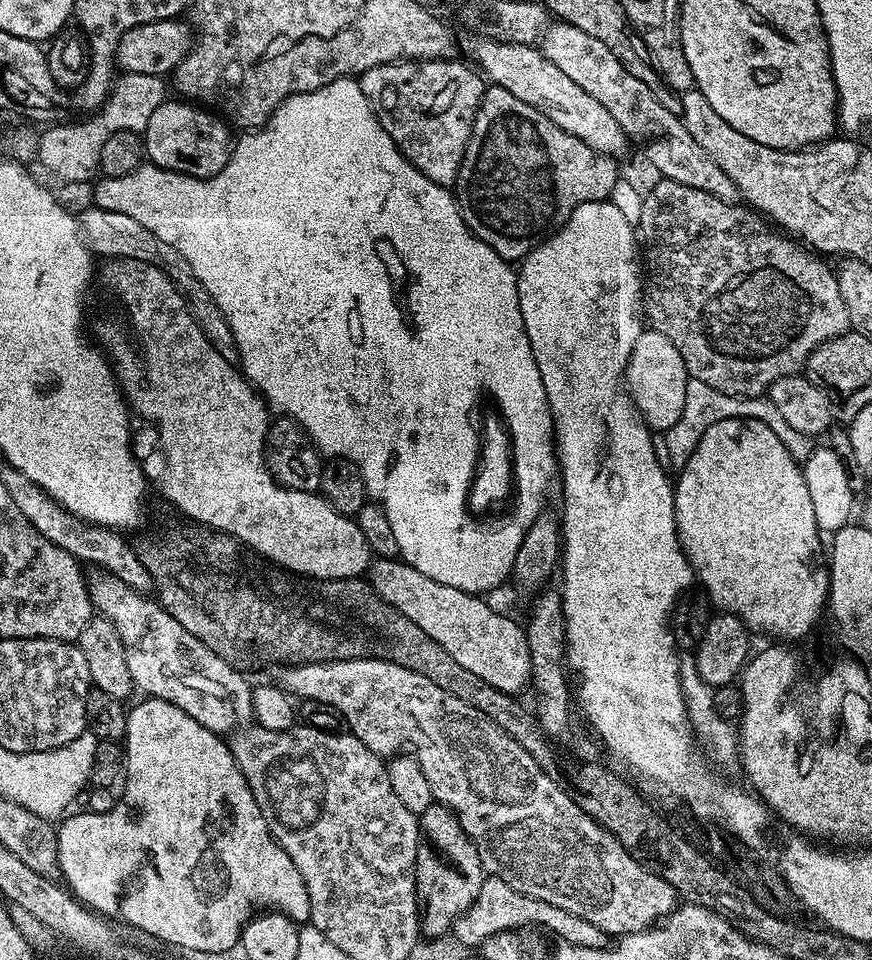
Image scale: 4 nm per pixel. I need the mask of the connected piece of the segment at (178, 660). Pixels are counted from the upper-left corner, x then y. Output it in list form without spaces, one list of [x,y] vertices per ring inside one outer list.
[[[93,571],[87,582],[93,609],[114,622],[114,630],[118,630],[118,638],[122,638],[126,650],[130,678],[139,691],[140,688],[144,691],[145,697],[165,700],[178,706],[178,710],[186,710],[198,726],[206,726],[206,730],[217,736],[227,737],[253,723],[253,685],[248,684],[238,669],[231,668],[225,657],[198,642],[198,638],[155,599],[136,592],[109,572]]]

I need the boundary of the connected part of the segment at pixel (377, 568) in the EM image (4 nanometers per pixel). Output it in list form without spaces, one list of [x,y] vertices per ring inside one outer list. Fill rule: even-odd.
[[[399,558],[377,559],[370,568],[370,587],[381,600],[434,638],[434,642],[438,642],[462,670],[478,674],[482,682],[490,682],[490,686],[509,694],[520,694],[524,687],[529,687],[532,655],[528,649],[528,633],[512,621],[511,615],[503,616],[498,610],[490,610],[483,595],[442,586],[442,582],[418,574],[414,566]]]

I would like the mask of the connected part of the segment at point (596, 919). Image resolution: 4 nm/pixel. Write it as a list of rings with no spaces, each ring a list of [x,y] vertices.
[[[379,658],[380,660],[360,659],[319,660],[313,664],[288,664],[281,667],[284,669],[274,677],[274,680],[293,698],[299,698],[301,701],[317,700],[334,706],[334,710],[340,712],[347,731],[351,735],[357,736],[362,742],[362,746],[369,748],[378,757],[391,757],[397,751],[397,749],[395,750],[396,743],[399,740],[405,740],[412,747],[409,748],[411,755],[415,756],[416,761],[420,763],[422,774],[426,774],[426,782],[430,782],[433,801],[452,809],[457,822],[462,826],[462,830],[466,835],[471,836],[472,844],[478,850],[478,858],[482,862],[485,873],[498,876],[502,882],[506,882],[511,888],[530,898],[550,902],[550,906],[558,906],[586,922],[594,922],[594,926],[598,926],[612,938],[626,932],[637,932],[643,928],[651,928],[653,924],[663,920],[665,916],[669,916],[678,907],[678,894],[674,890],[674,886],[670,886],[670,882],[663,880],[659,872],[650,871],[649,868],[645,868],[639,860],[630,855],[622,846],[622,842],[618,842],[616,836],[611,836],[594,818],[590,818],[590,814],[586,814],[586,810],[582,810],[582,806],[578,806],[575,796],[565,785],[563,788],[559,784],[561,781],[557,777],[546,775],[542,766],[538,766],[538,762],[534,762],[534,758],[530,758],[530,754],[526,754],[526,750],[522,750],[522,746],[518,746],[518,742],[514,742],[514,738],[510,738],[510,734],[506,734],[494,721],[486,718],[486,714],[482,714],[482,710],[474,710],[474,706],[466,706],[466,702],[462,702],[454,694],[442,690],[442,686],[434,686],[434,682],[430,682],[430,678],[426,678],[406,666],[398,666],[395,660],[387,658]]]

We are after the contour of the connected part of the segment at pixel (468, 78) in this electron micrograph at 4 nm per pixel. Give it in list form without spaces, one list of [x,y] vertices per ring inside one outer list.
[[[456,58],[442,60],[398,60],[394,64],[379,64],[366,70],[359,77],[362,90],[368,95],[368,101],[376,109],[384,129],[394,138],[400,153],[430,182],[451,189],[460,174],[462,158],[466,146],[472,137],[472,124],[480,108],[480,99],[484,97],[486,87],[481,73],[475,67],[467,68],[459,64]]]

